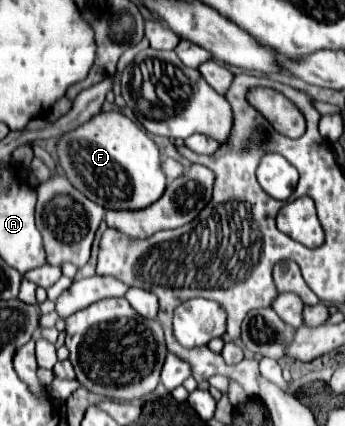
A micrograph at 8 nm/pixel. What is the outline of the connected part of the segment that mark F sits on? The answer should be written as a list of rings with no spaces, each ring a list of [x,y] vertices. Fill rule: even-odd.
[[[118,110],[100,112],[88,122],[80,124],[76,130],[62,134],[56,142],[56,160],[70,184],[106,210],[140,210],[142,206],[150,206],[152,202],[156,202],[156,198],[160,198],[160,194],[164,194],[166,190],[166,176],[160,170],[158,146],[148,138],[144,128],[136,126]]]

